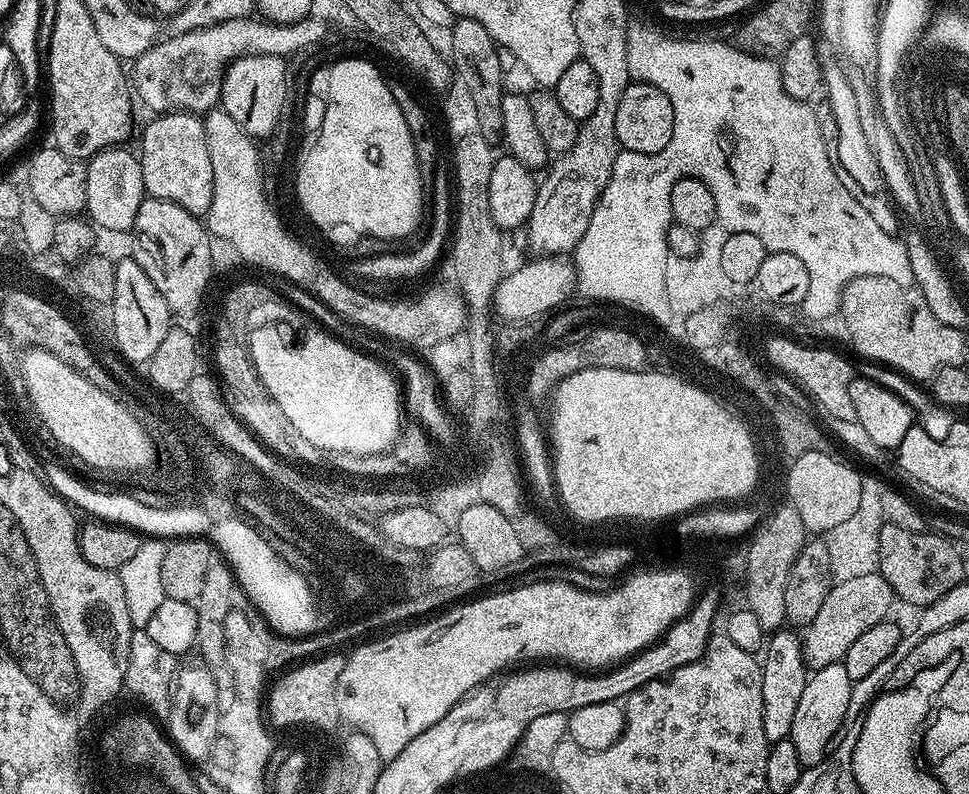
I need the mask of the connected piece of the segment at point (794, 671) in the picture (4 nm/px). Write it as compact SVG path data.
M777 630L771 633L767 637L766 651L762 656L762 730L766 730L769 745L791 737L794 714L798 710L802 690L806 690L810 675L810 669L804 663L801 637L795 631L788 631L792 630Z

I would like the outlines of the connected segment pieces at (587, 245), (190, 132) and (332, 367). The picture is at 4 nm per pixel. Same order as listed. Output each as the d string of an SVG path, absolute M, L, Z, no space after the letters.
M798 100L798 106L790 106L790 104L788 106L784 104L784 108L770 106L770 108L762 108L762 110L758 108L758 112L754 106L722 106L722 110L708 110L706 106L686 106L686 110L678 108L678 112L680 112L680 116L674 118L674 134L670 134L670 142L666 146L666 150L658 150L658 154L649 156L620 154L617 161L614 162L613 173L610 174L610 180L597 200L593 217L590 218L590 226L587 227L586 234L583 235L575 249L580 259L580 281L583 281L584 292L592 293L598 301L605 305L608 303L622 306L628 300L624 306L628 310L632 310L636 304L652 304L652 300L656 300L656 292L660 292L660 280L656 280L656 268L660 268L660 264L664 264L664 258L669 254L666 234L668 225L673 223L670 210L670 190L674 190L674 186L684 176L693 176L706 182L706 186L710 186L710 194L714 194L716 218L719 227L725 233L754 234L756 237L762 238L762 246L766 246L769 252L794 254L794 258L800 259L806 265L806 270L810 274L810 290L798 308L799 311L804 311L804 316L808 320L828 320L832 315L835 317L840 311L840 297L844 295L844 287L854 278L877 276L878 278L890 278L905 286L912 284L907 243L903 239L899 240L899 235L884 232L882 226L878 226L878 222L874 222L874 218L870 218L868 211L860 205L858 198L854 198L854 194L844 185L842 178L838 178L836 167L832 164L830 154L826 150L826 142L822 142L822 136L818 136L816 110L811 103Z
M161 112L151 117L153 120L144 128L140 136L138 155L142 166L142 182L148 196L174 202L190 214L204 218L214 200L214 166L210 166L210 150L206 146L206 130L203 119L194 112Z
M265 322L246 340L246 347L270 398L274 398L290 422L308 436L306 441L330 454L344 451L346 454L378 455L392 448L402 429L402 388L392 369L377 357L376 361L374 357L328 336L327 331L308 336L302 346L292 348L293 343L282 340L285 332L276 330L272 322Z

